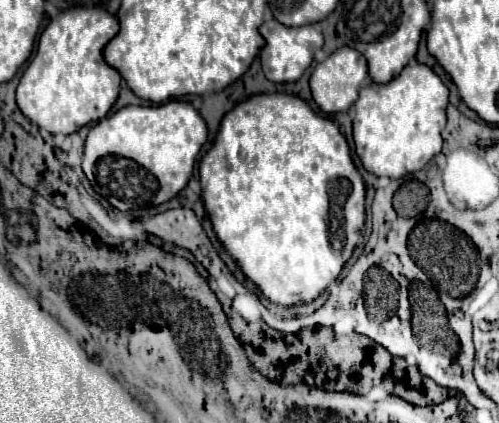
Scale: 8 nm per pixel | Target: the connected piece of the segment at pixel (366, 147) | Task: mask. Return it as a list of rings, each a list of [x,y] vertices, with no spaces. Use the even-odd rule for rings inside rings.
[[[411,61],[387,85],[365,85],[355,101],[357,113],[353,119],[355,153],[363,167],[373,175],[385,175],[391,179],[401,179],[407,173],[423,169],[427,161],[441,151],[447,95],[449,91],[439,75],[417,61]]]

